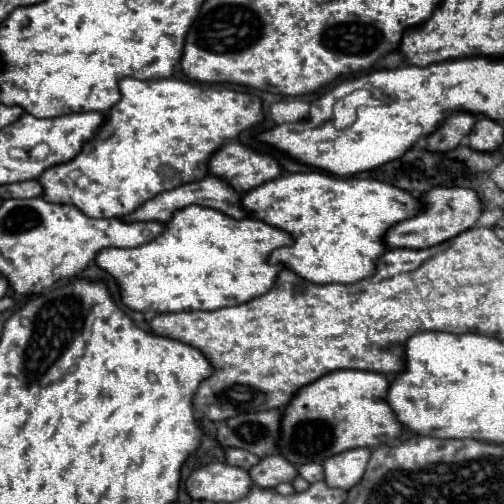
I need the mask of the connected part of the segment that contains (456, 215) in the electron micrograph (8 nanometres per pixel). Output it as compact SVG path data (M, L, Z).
M436 187L422 197L422 203L426 205L426 209L420 215L400 221L386 233L386 245L390 249L394 249L394 247L426 249L426 247L444 243L444 241L460 235L462 231L472 229L484 211L476 191L464 189L464 187Z

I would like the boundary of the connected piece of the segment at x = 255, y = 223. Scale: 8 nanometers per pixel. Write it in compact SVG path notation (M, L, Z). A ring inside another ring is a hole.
M190 205L174 213L174 217L166 223L166 231L158 235L154 241L132 247L132 249L104 249L98 253L96 263L108 271L122 287L122 301L134 311L154 309L158 313L176 313L176 311L216 311L230 305L246 303L254 297L260 297L272 289L276 283L282 265L270 265L268 257L276 247L292 245L294 239L290 233L272 227L260 219L232 219L216 209Z

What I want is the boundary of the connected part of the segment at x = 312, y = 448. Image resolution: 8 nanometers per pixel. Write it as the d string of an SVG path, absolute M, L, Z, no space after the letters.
M332 371L318 381L302 387L294 399L288 403L284 417L282 417L282 437L278 443L280 453L292 461L296 467L304 463L322 463L324 459L338 455L348 449L356 447L378 447L402 435L402 423L398 421L396 413L390 409L386 395L388 395L390 379L372 373L372 371Z

